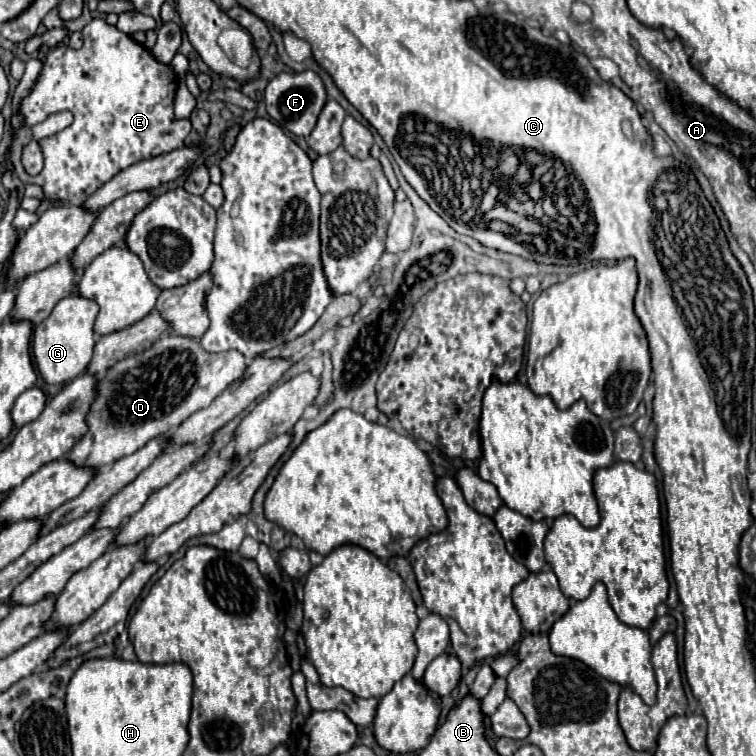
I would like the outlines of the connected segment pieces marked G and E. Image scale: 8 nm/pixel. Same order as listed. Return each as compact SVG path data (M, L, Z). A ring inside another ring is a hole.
M72 292L64 296L52 308L50 316L34 328L32 350L34 350L38 370L48 384L66 384L68 380L80 376L86 370L96 344L96 338L94 338L96 316L98 316L96 302L80 296L78 292Z
M94 18L90 24L84 26L82 36L84 36L82 48L74 50L70 46L58 46L46 56L42 74L32 94L24 98L20 106L26 118L26 126L22 126L16 132L16 138L10 148L10 160L14 164L18 178L24 184L38 184L44 190L44 198L52 202L66 202L70 206L80 206L92 192L96 192L102 184L106 184L112 176L116 176L116 172L140 160L148 160L152 156L160 156L176 148L182 148L186 136L192 130L190 120L174 118L172 106L174 106L174 94L178 88L178 78L170 66L154 60L154 56L148 52L144 44L138 44L132 36L116 30L116 26L110 26L106 20ZM62 110L72 112L74 116L72 124L56 132L54 136L38 140L40 150L44 154L44 168L38 176L26 174L20 158L22 158L22 148L32 140L30 128L38 122L44 122L50 114L56 114Z

